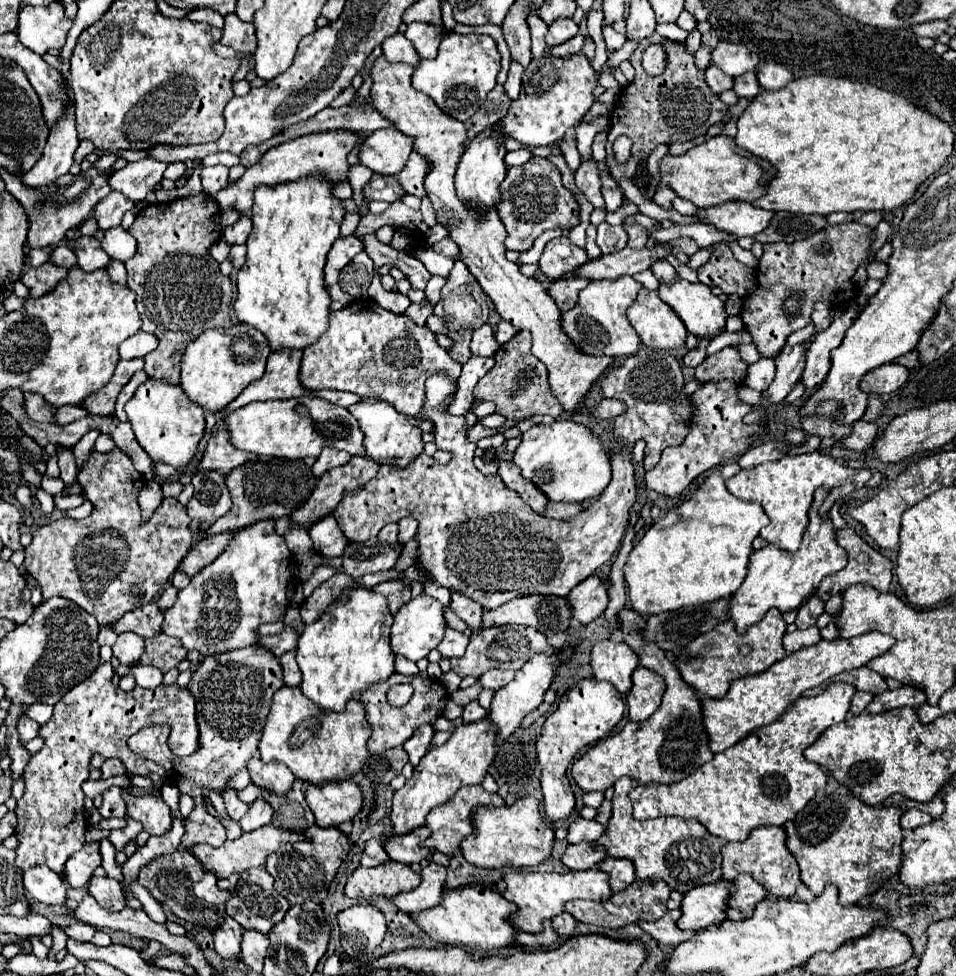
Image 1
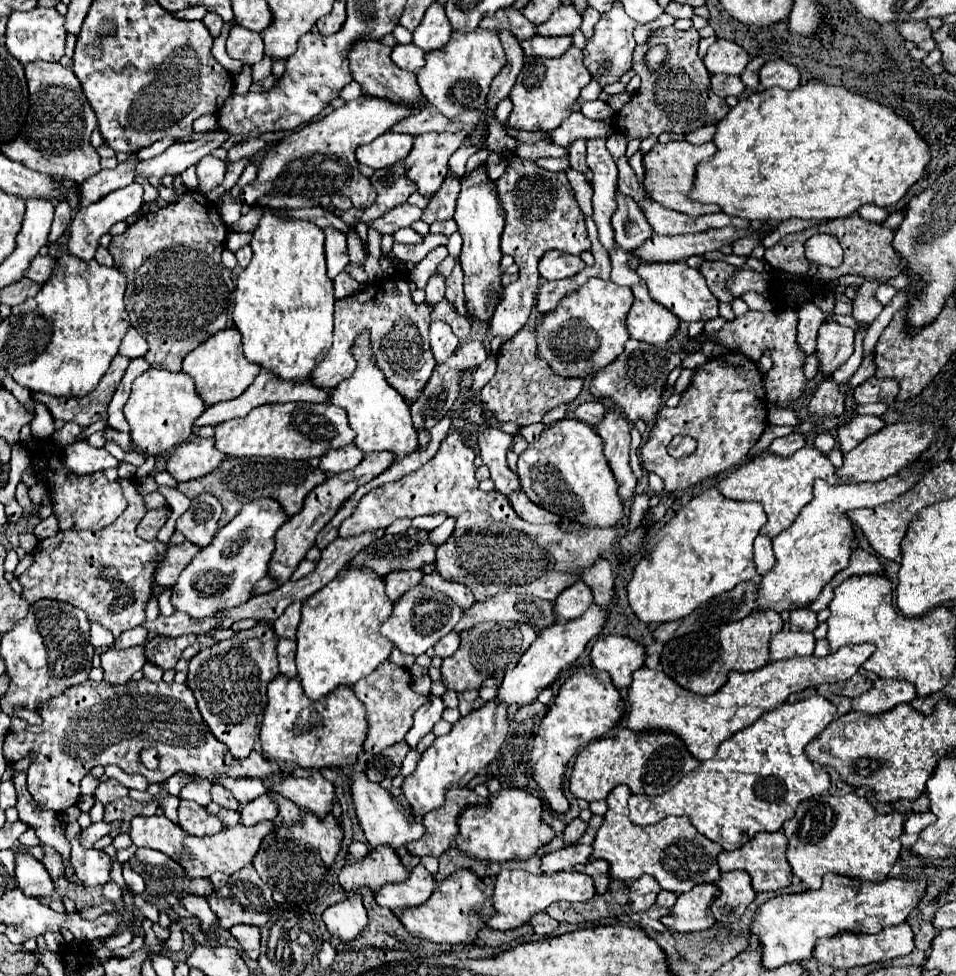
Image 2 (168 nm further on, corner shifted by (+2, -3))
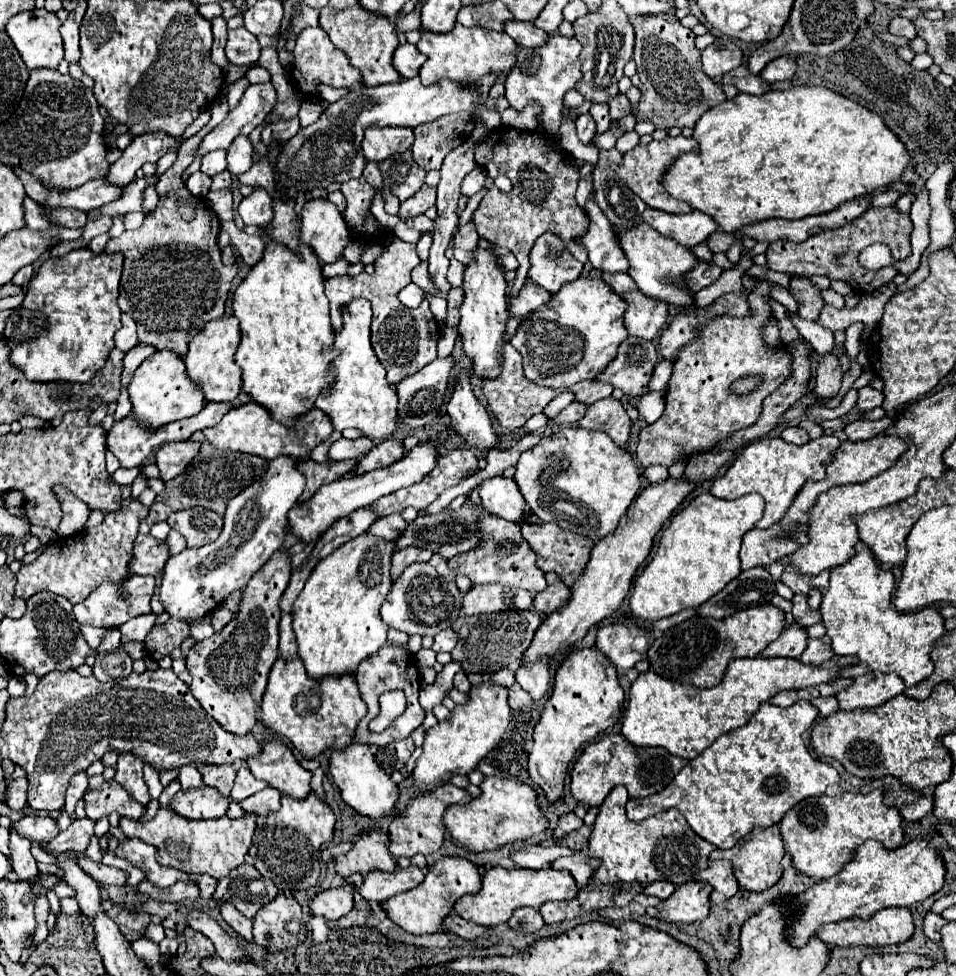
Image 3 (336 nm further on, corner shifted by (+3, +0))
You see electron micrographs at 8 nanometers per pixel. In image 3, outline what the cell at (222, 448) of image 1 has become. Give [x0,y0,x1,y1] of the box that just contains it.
[156,441,200,481]

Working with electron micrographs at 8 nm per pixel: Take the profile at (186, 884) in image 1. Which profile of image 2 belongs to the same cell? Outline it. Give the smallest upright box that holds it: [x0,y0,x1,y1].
[129,848,213,902]

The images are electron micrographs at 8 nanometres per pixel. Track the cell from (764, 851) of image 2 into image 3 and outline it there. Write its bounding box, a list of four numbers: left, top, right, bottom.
[710,825,784,891]

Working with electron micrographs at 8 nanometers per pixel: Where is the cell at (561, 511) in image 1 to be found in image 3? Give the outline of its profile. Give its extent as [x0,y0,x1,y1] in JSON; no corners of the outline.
[480,477,528,521]

